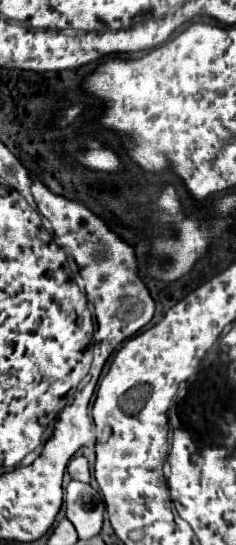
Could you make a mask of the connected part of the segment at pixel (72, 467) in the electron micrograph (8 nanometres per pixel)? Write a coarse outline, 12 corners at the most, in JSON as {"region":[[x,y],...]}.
{"region":[[76,456],[68,464],[74,480],[90,482],[90,468],[84,456]]}

